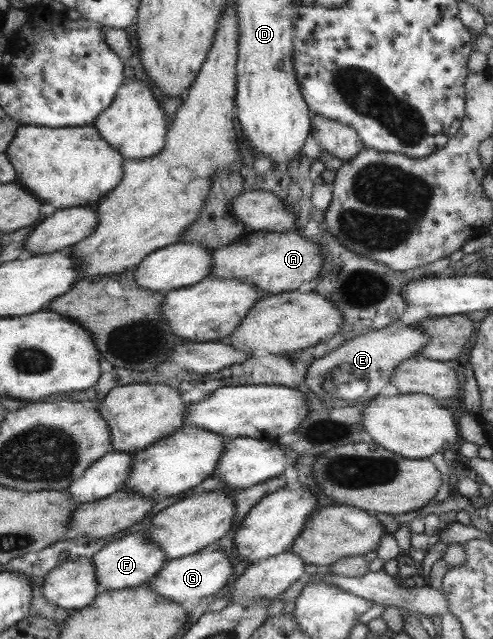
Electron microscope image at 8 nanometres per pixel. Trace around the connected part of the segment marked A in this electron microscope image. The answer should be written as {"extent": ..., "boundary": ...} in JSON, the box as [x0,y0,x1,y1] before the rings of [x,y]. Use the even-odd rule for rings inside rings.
{"extent":[207,231,323,295],"boundary":[[[249,231],[227,246],[211,249],[211,268],[207,276],[213,275],[219,279],[243,279],[259,287],[263,294],[276,295],[297,291],[303,282],[313,280],[319,274],[322,263],[323,255],[319,245],[311,243],[307,237],[299,233]]]}

